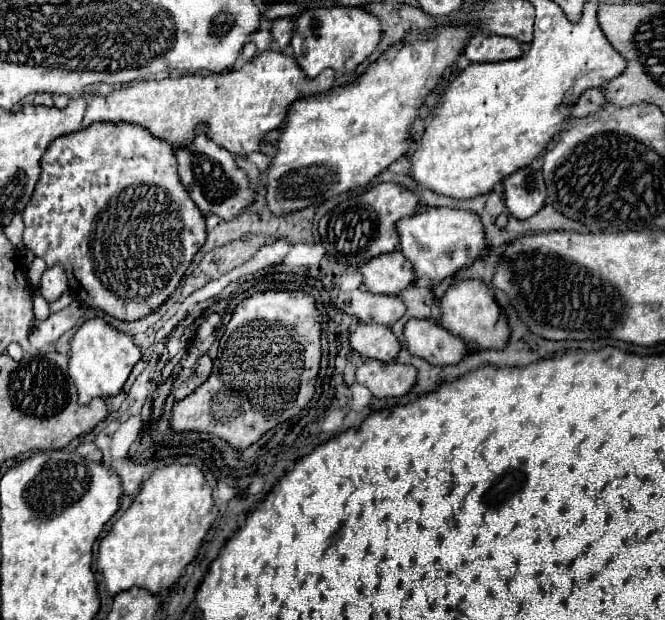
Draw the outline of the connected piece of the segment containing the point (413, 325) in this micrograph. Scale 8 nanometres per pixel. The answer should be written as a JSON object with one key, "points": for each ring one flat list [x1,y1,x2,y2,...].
{"points":[[409,319,403,329,407,351,431,365,453,365,463,359,467,345,433,319]]}

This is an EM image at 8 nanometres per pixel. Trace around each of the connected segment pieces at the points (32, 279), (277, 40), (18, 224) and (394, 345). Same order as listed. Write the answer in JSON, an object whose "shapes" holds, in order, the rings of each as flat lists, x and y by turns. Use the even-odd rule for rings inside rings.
{"shapes":[[[35,259,29,267,27,267,27,279,29,279,29,283,33,285,33,287,37,287,39,285,39,279,41,279,41,273,45,271,45,263,43,263,43,259]],[[289,17,273,21,273,27,271,27,271,37,273,37,271,49,281,51,283,47,289,45,289,37,291,37,291,31,293,31,291,27,293,27,293,21]],[[17,213,17,215,11,219,11,223,5,227,5,235,11,239,11,243,13,243,17,249,23,245,23,241,21,241,23,221,21,221,21,215,19,215,19,213]],[[355,323,349,331,349,345,361,357,379,361,393,361,401,349,391,329,375,323]]]}

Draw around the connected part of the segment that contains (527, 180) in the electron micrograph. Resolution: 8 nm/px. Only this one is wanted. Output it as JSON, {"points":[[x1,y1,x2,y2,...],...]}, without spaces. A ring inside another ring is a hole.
{"points":[[523,167,503,179,503,201,505,207,517,219,527,219,543,207,547,193,541,171]]}

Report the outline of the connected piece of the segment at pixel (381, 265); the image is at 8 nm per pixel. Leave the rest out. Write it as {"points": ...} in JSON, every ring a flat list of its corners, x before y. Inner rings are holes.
{"points":[[399,251,369,259,359,267,359,273,363,277,363,285,371,293,399,295,399,291,413,283,411,265,403,259]]}

